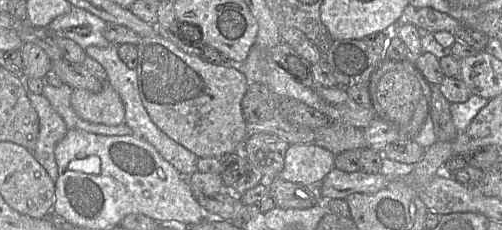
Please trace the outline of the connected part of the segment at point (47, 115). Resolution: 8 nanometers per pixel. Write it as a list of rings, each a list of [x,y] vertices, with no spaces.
[[[64,84],[61,87],[45,85],[42,94],[34,94],[27,90],[27,96],[35,108],[39,117],[39,134],[36,147],[32,152],[36,160],[43,166],[52,181],[56,182],[58,178],[58,166],[55,159],[54,150],[57,144],[63,139],[68,129],[81,129],[90,133],[108,135],[108,136],[123,136],[133,135],[133,131],[125,123],[115,126],[104,124],[91,123],[81,119],[71,106],[71,94],[73,89]]]

